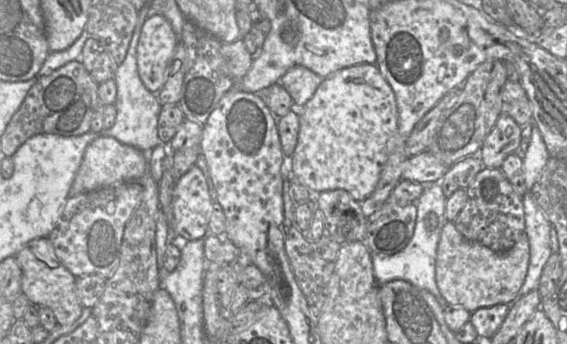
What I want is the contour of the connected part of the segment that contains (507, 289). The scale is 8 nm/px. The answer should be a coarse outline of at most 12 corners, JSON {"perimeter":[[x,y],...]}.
{"perimeter":[[441,230],[436,284],[470,313],[508,304],[525,281],[529,240],[495,252]]}

